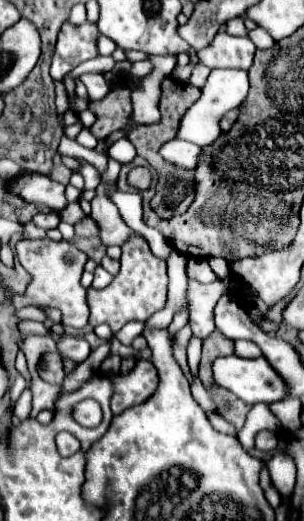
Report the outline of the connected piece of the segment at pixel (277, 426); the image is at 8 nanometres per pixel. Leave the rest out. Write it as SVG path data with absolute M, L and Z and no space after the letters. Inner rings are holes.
M255 405L249 415L247 415L247 421L243 425L243 429L239 431L237 439L241 441L241 445L245 449L253 449L254 439L259 431L273 431L273 433L279 433L281 431L281 423L279 419L269 411L269 405Z

